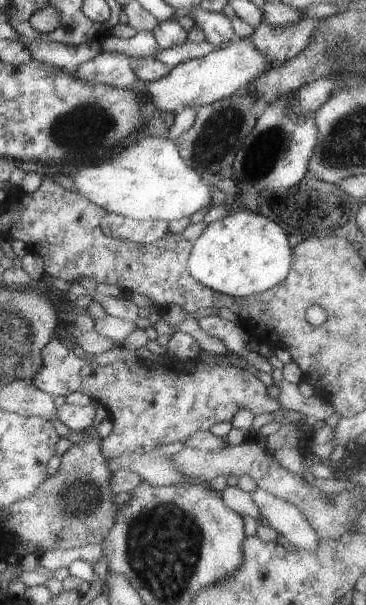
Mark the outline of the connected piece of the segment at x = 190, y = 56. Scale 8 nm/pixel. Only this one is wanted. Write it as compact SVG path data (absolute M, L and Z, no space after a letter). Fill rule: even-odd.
M205 39L197 44L185 41L183 44L179 44L179 46L171 46L171 48L166 49L160 48L157 50L157 54L153 54L150 58L153 58L153 60L159 60L159 62L163 62L163 64L172 67L175 66L175 64L185 62L186 60L193 60L194 58L207 56L207 54L219 50L219 48L229 46L229 44L231 44L231 41L226 44L217 44L217 46L209 44Z

